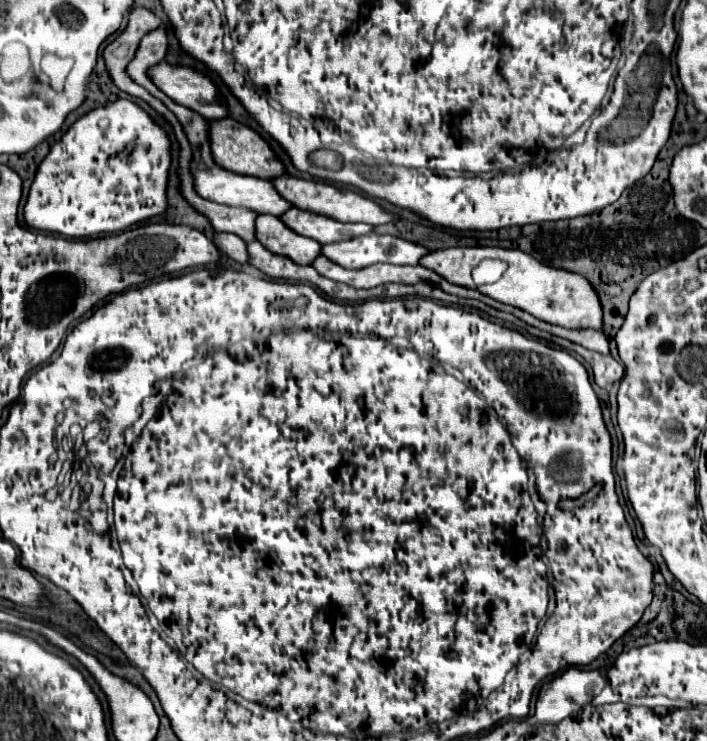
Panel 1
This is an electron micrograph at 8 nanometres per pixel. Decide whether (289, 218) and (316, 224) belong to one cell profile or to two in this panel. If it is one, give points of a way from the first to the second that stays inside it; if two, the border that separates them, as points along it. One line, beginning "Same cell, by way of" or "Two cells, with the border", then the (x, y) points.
Same cell, by way of (300, 224)

